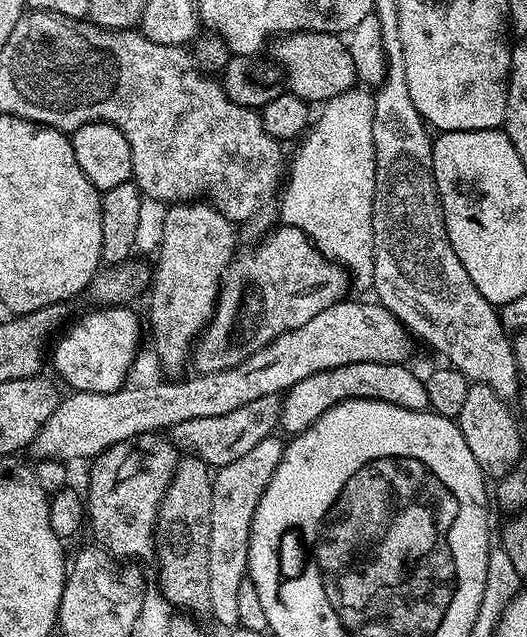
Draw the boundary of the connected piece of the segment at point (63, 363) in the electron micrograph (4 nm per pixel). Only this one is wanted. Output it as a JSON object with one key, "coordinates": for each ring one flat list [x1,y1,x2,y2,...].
{"coordinates":[[92,307,89,313,82,314,76,322,73,320,55,338,56,346,50,349,50,365,69,385,69,390,78,393,109,393,125,388,127,381,124,380,132,369,132,360,140,345,140,329,142,333,141,314,139,317,128,308,132,307]]}

